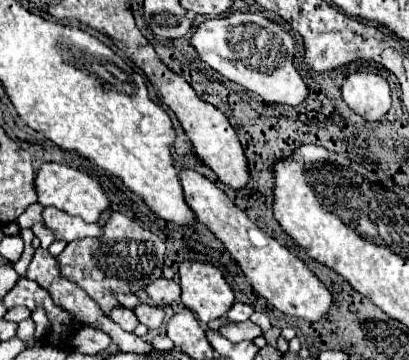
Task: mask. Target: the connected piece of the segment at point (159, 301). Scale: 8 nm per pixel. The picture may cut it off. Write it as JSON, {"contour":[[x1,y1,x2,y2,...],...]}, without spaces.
{"contour":[[159,278,159,280,151,282,145,290,147,290,149,298,157,306,167,306,167,304,171,304,171,302,175,302,175,300,181,298,179,284,175,284,173,280,165,280,165,278]]}

